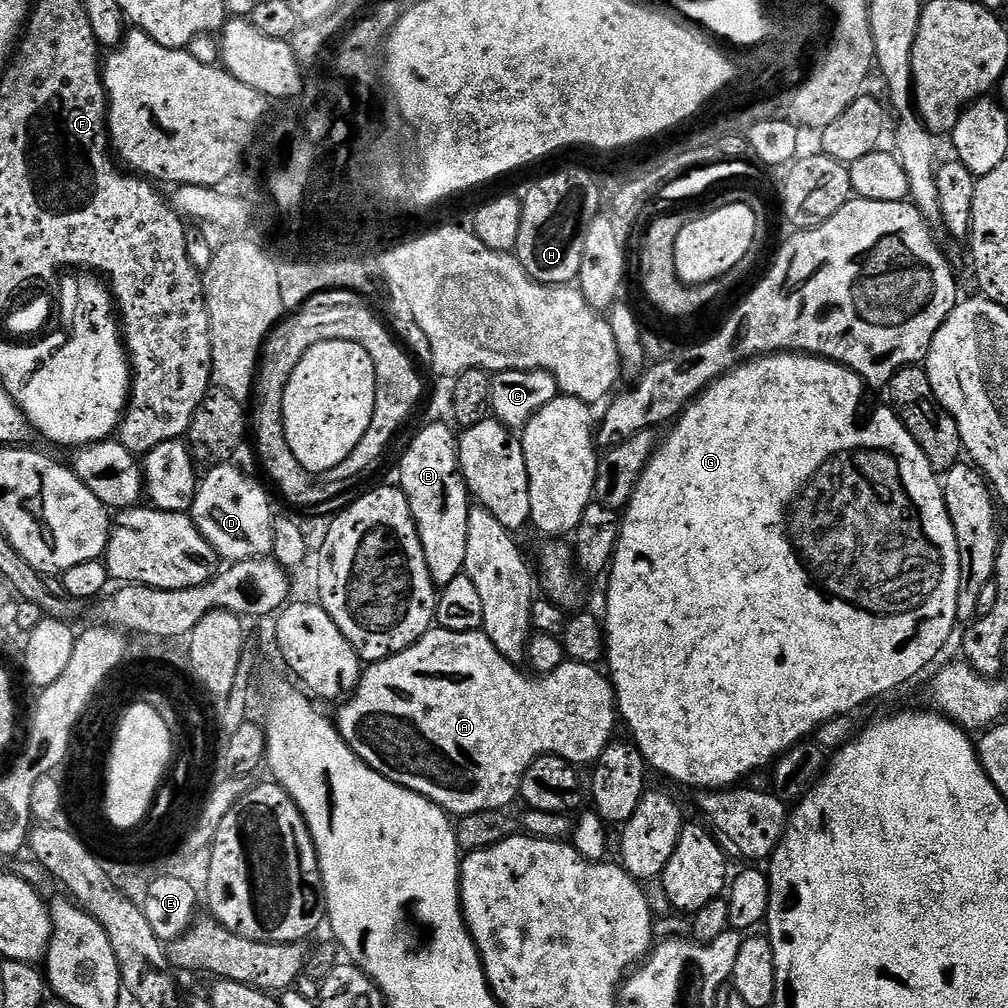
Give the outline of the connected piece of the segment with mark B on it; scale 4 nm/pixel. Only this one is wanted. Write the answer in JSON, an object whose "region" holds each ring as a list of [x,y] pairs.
{"region":[[[428,424],[408,444],[400,460],[398,487],[410,502],[418,538],[426,554],[430,578],[438,586],[461,576],[466,562],[466,534],[470,493],[460,472],[460,449],[453,425]]]}

